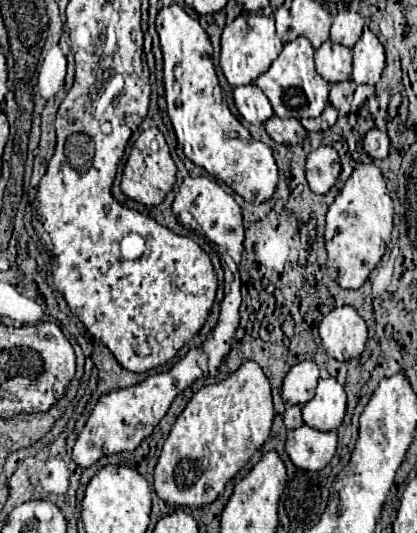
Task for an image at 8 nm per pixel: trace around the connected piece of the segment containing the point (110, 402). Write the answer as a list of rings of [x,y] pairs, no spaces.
[[[196,349],[188,351],[186,357],[178,361],[168,373],[156,373],[134,387],[126,387],[102,395],[72,449],[72,459],[80,467],[90,467],[100,457],[122,453],[122,451],[134,451],[142,443],[142,439],[146,439],[160,423],[160,419],[166,415],[174,397],[186,387],[190,387],[196,379],[204,377],[204,371],[198,365],[198,357],[200,355],[196,353]]]

